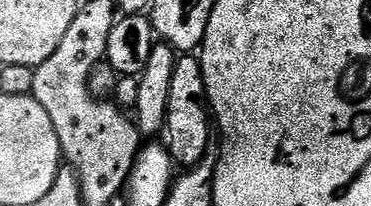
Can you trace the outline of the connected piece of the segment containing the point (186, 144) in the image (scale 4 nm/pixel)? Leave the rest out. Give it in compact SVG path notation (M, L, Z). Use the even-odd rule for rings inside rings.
M195 55L180 56L173 67L173 83L169 86L169 107L165 126L165 141L176 166L198 165L204 157L208 156L207 144L211 141L213 125L209 120L207 104L207 88L203 82L203 66L200 58Z

